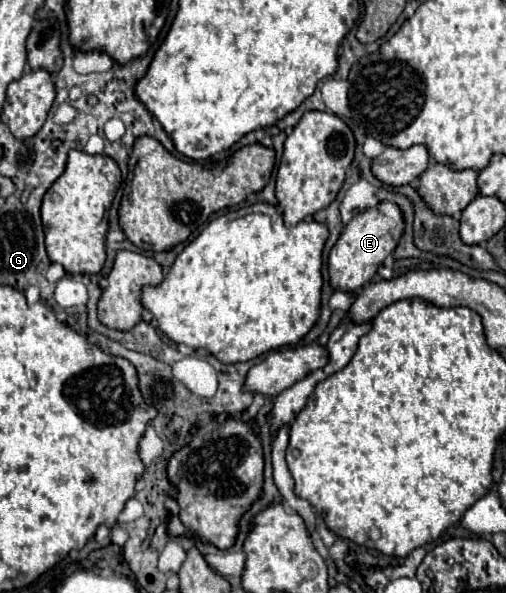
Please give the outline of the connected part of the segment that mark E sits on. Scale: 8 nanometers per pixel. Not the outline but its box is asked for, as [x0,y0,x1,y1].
[328,201,404,291]

